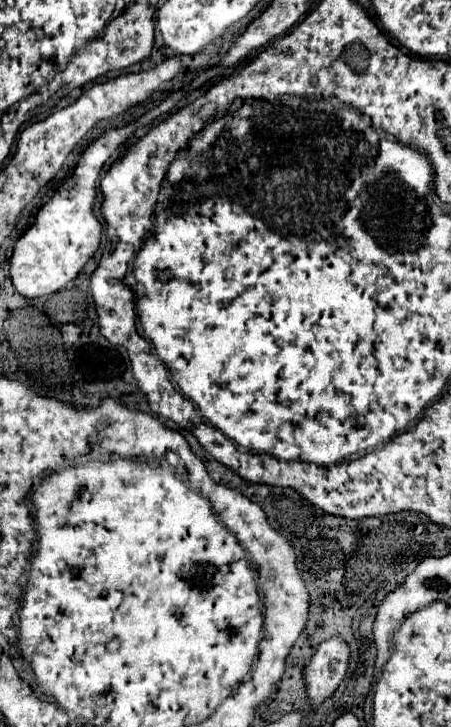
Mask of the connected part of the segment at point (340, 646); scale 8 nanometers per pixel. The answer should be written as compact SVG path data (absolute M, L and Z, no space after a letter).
M341 637L327 639L319 645L311 663L305 667L305 683L311 705L319 705L335 693L347 673L349 655L349 645Z

